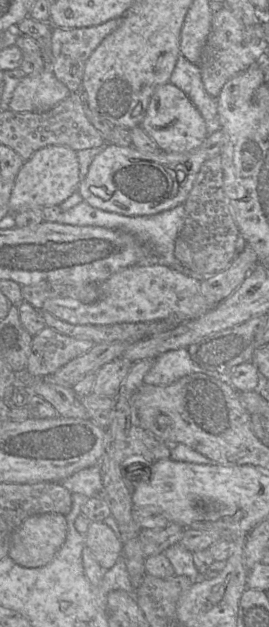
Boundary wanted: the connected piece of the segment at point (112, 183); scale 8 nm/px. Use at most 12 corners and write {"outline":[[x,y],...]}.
{"outline":[[222,130],[184,153],[108,143],[78,192],[90,206],[155,215],[187,200]]}

